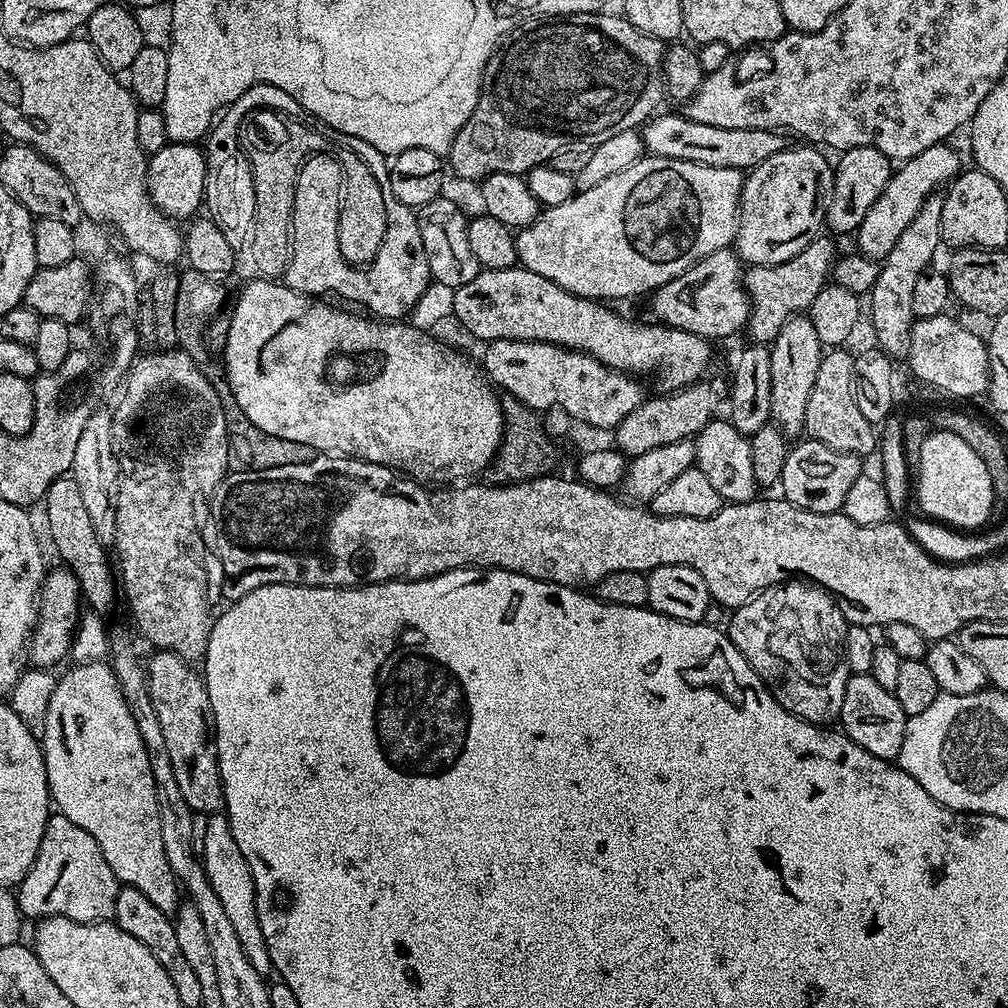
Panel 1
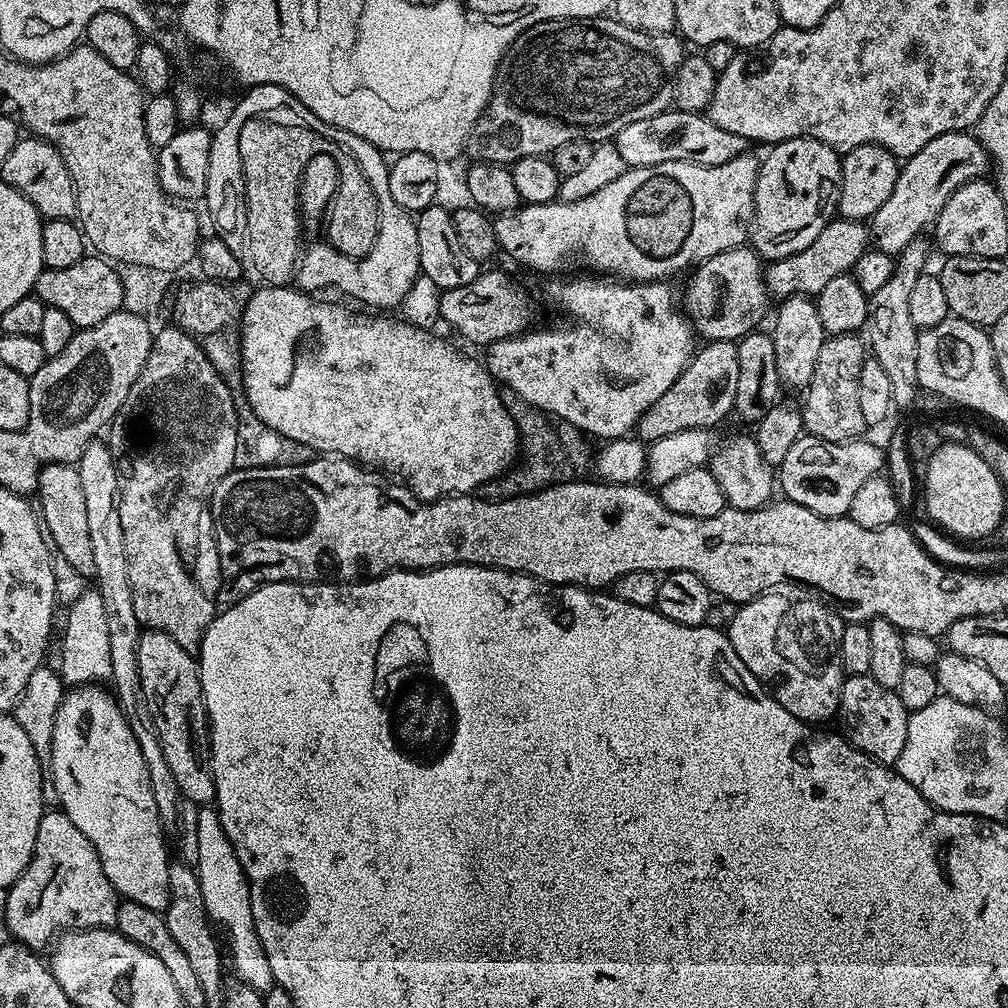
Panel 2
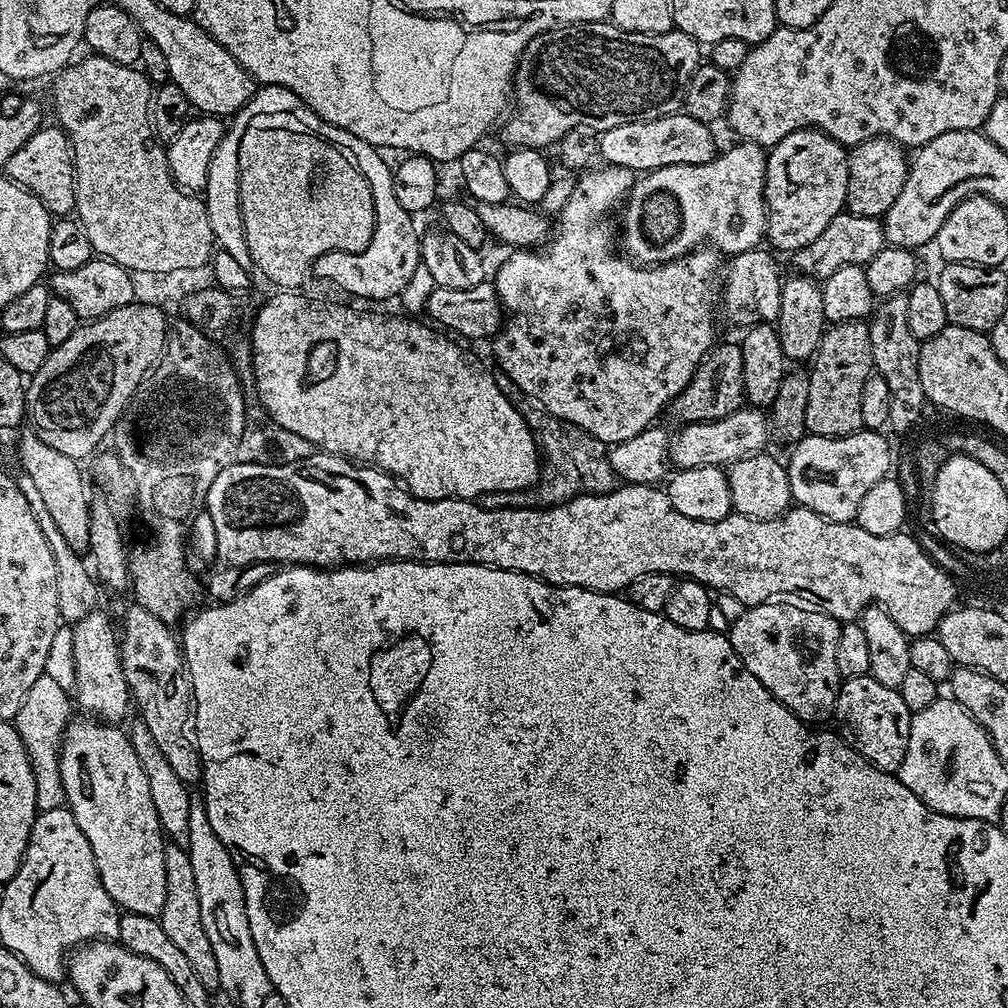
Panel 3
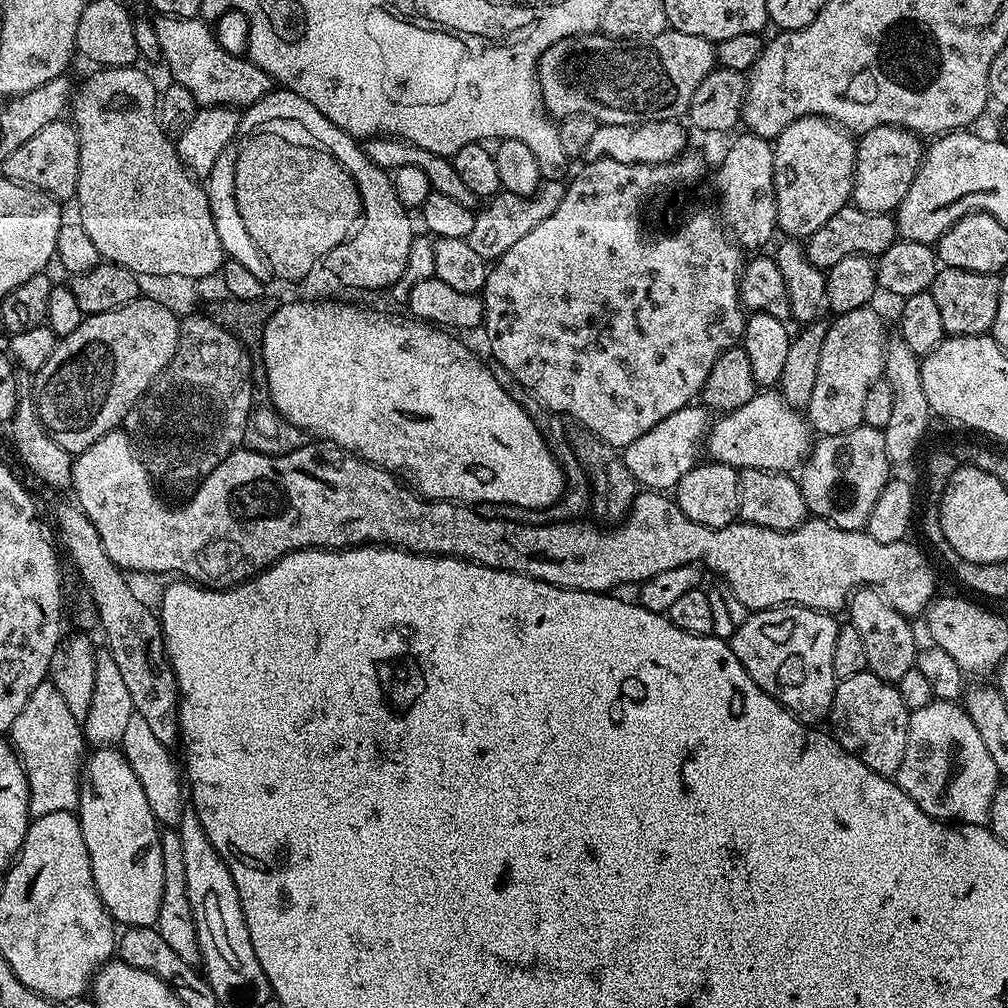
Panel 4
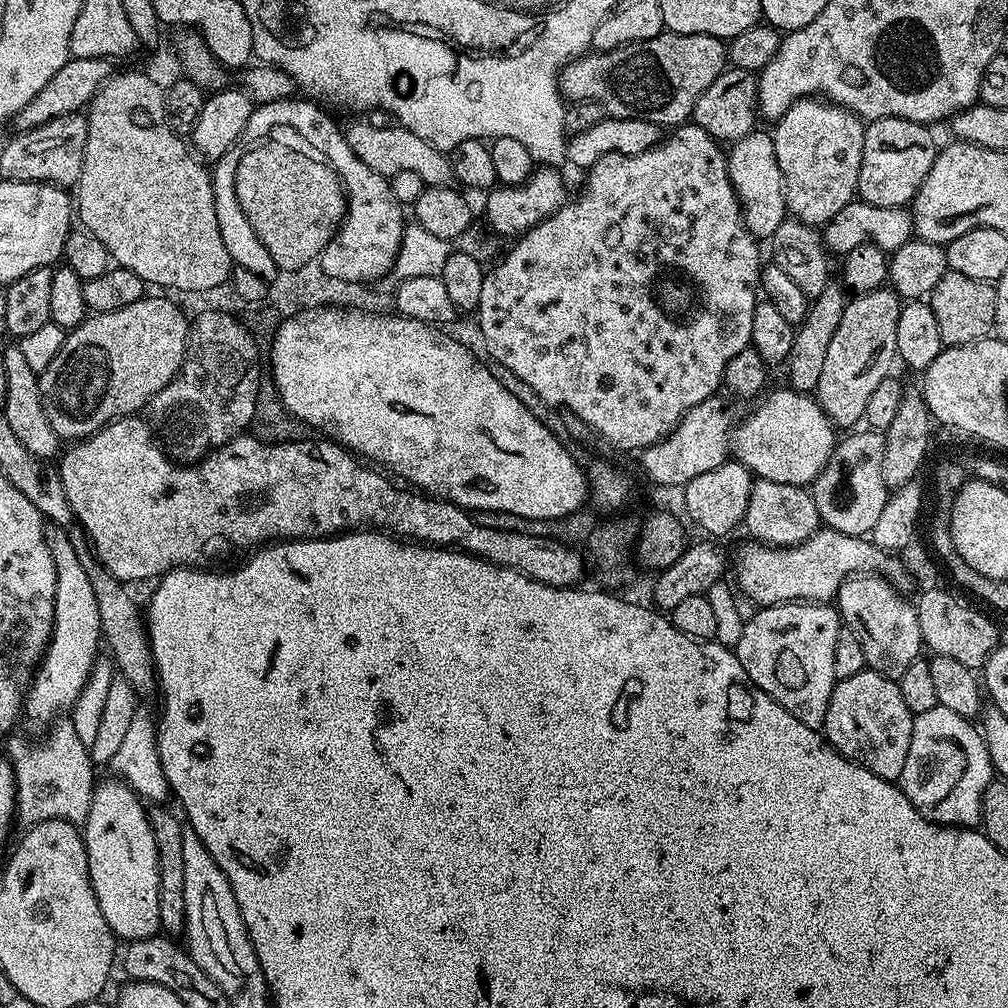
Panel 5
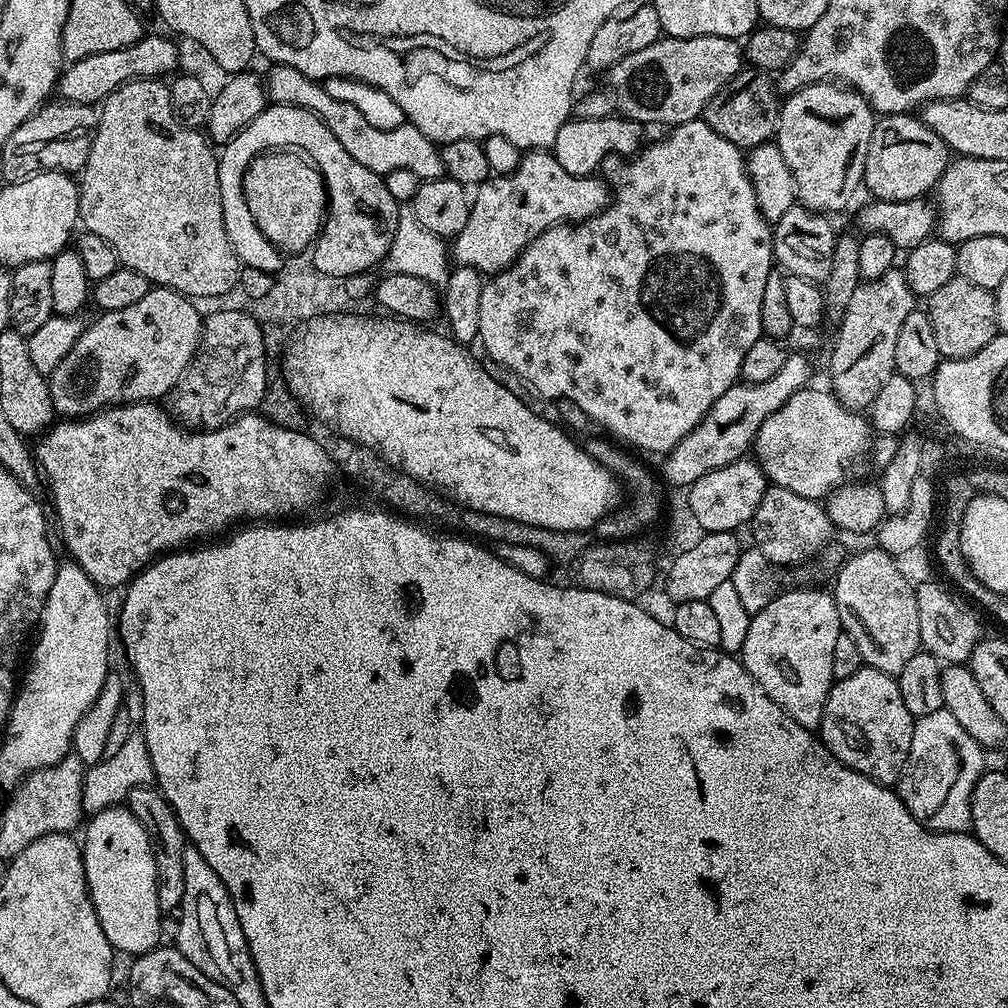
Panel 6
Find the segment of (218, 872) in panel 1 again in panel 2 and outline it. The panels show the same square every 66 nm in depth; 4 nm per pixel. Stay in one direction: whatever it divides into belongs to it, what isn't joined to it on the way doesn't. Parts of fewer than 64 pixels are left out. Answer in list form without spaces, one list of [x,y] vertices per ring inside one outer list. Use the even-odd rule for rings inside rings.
[[[206,806],[195,813],[195,848],[194,867],[202,886],[202,898],[206,901],[208,919],[218,925],[221,933],[224,931],[232,939],[231,971],[232,968],[236,971],[237,981],[246,982],[255,992],[263,994],[274,984],[270,962],[266,958],[266,950],[262,950],[262,942],[254,926],[254,910],[250,906],[250,886],[242,870],[242,862],[238,862],[238,854],[234,854],[234,846],[230,838],[226,838],[226,830],[222,830],[222,822],[215,807]]]

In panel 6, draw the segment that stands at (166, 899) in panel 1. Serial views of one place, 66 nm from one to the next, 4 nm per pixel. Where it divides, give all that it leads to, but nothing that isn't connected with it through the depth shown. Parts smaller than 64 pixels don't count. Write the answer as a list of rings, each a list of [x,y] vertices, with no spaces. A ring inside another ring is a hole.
[[[115,806],[95,813],[91,817],[88,829],[82,836],[84,853],[84,869],[88,883],[88,897],[92,899],[94,910],[98,914],[98,922],[102,922],[102,934],[111,942],[117,953],[125,952],[128,958],[135,958],[143,952],[151,952],[161,943],[160,915],[162,909],[158,902],[158,886],[156,885],[156,863],[152,853],[152,840],[146,834],[142,822],[134,818],[127,806]]]

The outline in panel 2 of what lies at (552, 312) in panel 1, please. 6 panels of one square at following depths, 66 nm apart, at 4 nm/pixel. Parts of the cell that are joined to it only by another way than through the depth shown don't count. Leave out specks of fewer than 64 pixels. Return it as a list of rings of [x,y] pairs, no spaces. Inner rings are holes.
[[[481,271],[466,286],[445,288],[440,293],[440,320],[448,323],[454,331],[470,343],[484,340],[493,344],[511,336],[518,336],[533,327],[532,300],[520,284],[515,284],[504,272]]]

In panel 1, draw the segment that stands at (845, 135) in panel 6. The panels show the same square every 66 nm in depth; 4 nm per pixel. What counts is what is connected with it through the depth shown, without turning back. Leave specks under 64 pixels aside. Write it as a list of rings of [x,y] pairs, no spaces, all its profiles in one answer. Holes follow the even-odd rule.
[[[789,146],[774,158],[766,158],[758,167],[745,175],[740,195],[740,222],[736,226],[734,251],[745,265],[777,264],[794,258],[810,246],[816,236],[821,235],[828,215],[828,199],[832,196],[833,165],[823,156],[825,153],[816,146]]]

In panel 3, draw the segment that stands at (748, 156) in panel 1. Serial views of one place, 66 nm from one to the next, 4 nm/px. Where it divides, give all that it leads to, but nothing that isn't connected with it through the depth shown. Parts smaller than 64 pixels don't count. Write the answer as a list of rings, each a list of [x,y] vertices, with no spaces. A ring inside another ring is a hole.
[[[682,110],[653,120],[626,122],[599,133],[598,156],[604,164],[628,168],[634,174],[652,172],[662,166],[698,166],[716,159],[718,155],[712,131],[709,125],[698,122],[698,118],[690,118]]]

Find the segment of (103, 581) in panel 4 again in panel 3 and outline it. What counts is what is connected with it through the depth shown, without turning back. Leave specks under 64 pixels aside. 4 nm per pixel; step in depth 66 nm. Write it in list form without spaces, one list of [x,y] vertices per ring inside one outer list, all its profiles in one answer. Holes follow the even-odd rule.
[[[132,602],[124,612],[124,617],[118,620],[118,639],[122,672],[125,675],[131,692],[131,699],[140,703],[139,719],[150,730],[154,742],[162,749],[166,762],[170,762],[174,774],[182,778],[182,782],[189,786],[201,783],[204,767],[198,750],[198,734],[196,733],[196,706],[192,702],[192,679],[188,677],[188,668],[184,665],[184,650],[181,641],[172,633],[173,629],[163,624],[150,610]]]

